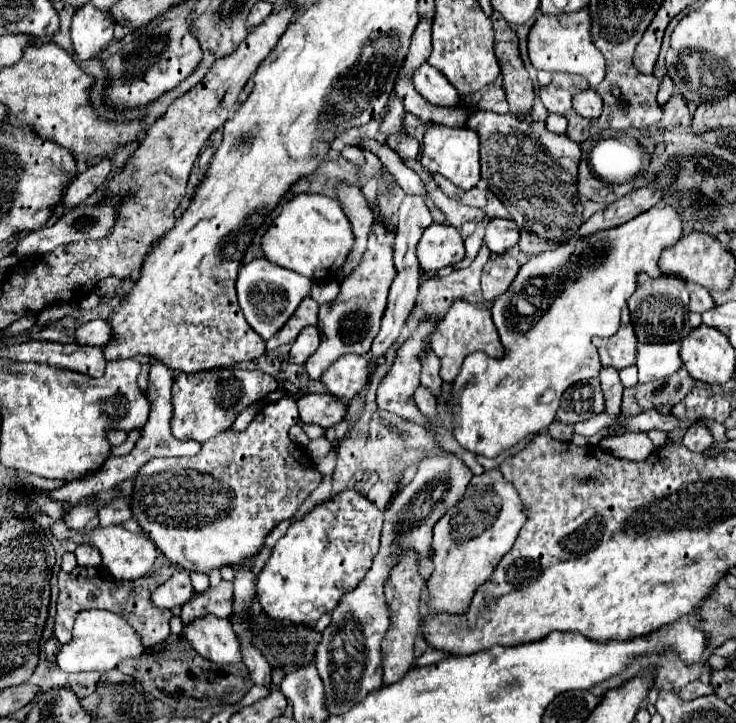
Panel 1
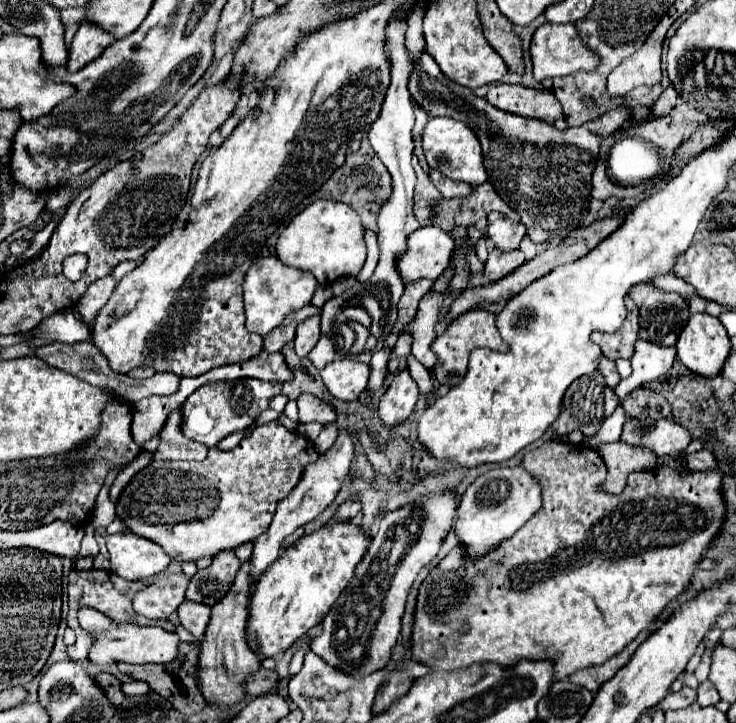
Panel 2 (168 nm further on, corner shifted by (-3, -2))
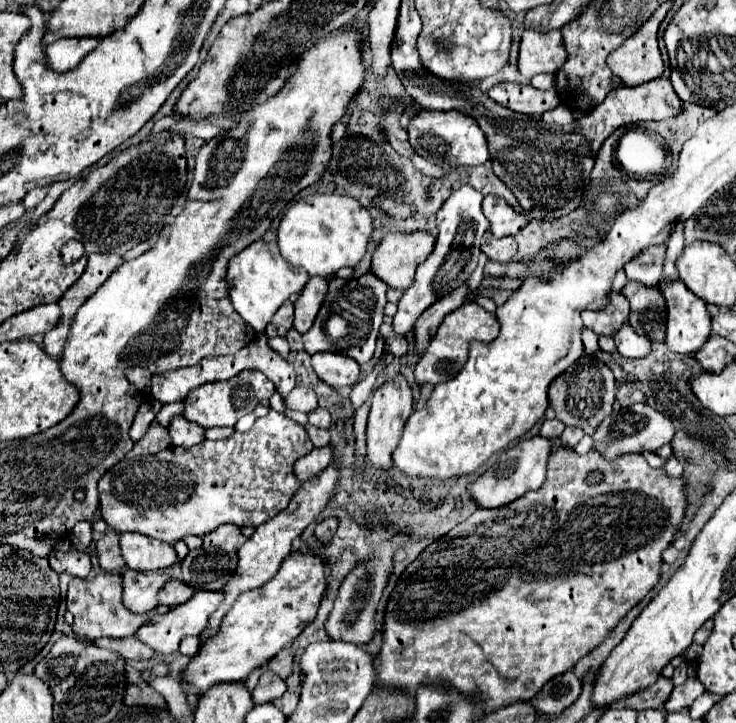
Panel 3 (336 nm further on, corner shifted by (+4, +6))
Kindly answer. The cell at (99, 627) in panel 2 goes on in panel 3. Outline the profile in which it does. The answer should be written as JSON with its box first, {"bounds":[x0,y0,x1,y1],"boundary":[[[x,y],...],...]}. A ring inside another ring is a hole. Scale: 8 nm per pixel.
{"bounds":[136,592,224,654],"boundary":[[[196,592],[196,596],[192,596],[192,600],[188,600],[188,604],[176,606],[166,614],[156,614],[156,618],[148,618],[146,624],[142,624],[142,628],[136,630],[136,638],[144,644],[148,644],[152,650],[156,650],[158,654],[172,654],[178,650],[178,644],[184,636],[198,636],[208,622],[208,616],[220,606],[220,602],[224,600],[222,592]]]}

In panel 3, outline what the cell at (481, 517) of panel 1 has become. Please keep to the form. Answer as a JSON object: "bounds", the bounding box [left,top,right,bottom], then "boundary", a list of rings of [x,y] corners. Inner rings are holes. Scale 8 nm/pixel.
{"bounds":[468,436,550,510],"boundary":[[[542,436],[522,440],[516,446],[508,448],[498,458],[498,464],[494,464],[482,476],[478,476],[474,482],[468,484],[468,494],[470,494],[472,502],[478,508],[486,508],[486,510],[502,508],[502,506],[512,504],[520,496],[524,496],[526,492],[538,490],[542,486],[542,482],[544,482],[544,476],[546,476],[548,454],[550,454],[550,442],[546,438],[542,438]]]}

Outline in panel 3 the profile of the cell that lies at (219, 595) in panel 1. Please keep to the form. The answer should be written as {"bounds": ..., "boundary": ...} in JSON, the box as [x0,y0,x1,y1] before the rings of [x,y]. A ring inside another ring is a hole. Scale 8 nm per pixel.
{"bounds":[182,524,246,592],"boundary":[[[224,524],[204,536],[204,544],[198,550],[188,552],[188,556],[182,560],[182,580],[194,588],[194,590],[208,590],[216,592],[222,590],[222,586],[228,582],[228,576],[236,570],[236,552],[240,544],[244,544],[246,536],[240,534],[240,530],[232,524]]]}

